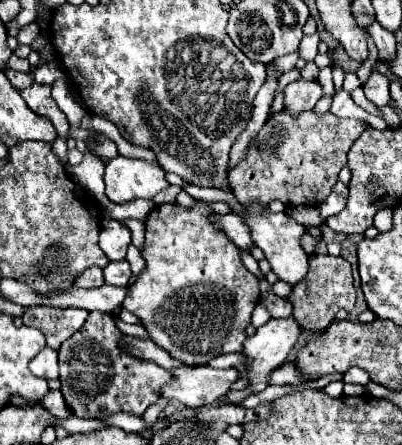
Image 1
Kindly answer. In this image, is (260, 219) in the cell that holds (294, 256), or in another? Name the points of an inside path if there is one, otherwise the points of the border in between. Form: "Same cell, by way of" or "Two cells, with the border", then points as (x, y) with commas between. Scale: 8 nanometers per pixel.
Same cell, by way of (275, 241)

